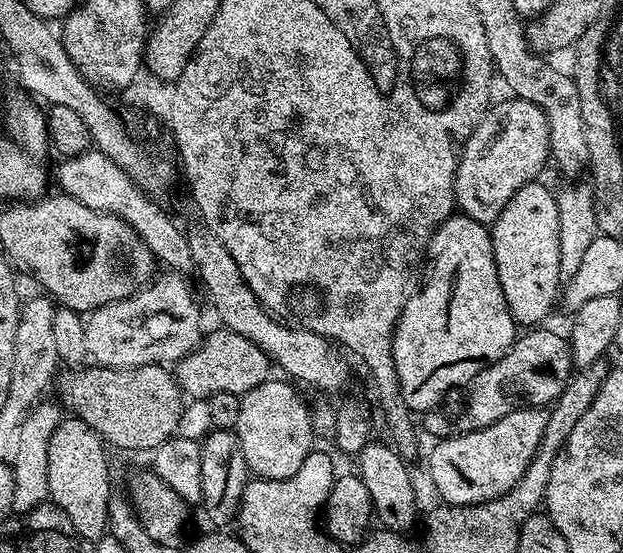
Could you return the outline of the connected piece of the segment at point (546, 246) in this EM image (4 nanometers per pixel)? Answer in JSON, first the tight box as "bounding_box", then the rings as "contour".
{"bounding_box":[490,181,561,329],"contour":[[[543,181],[526,183],[517,193],[513,193],[513,201],[505,205],[501,217],[490,228],[491,244],[497,261],[497,277],[501,281],[501,289],[505,293],[505,301],[511,310],[516,324],[531,329],[539,323],[555,307],[555,299],[561,295],[561,241],[559,240],[559,213],[555,191],[547,188]]]}

